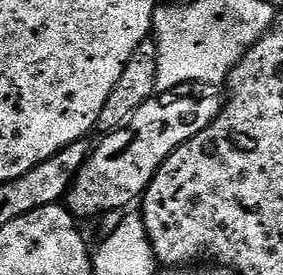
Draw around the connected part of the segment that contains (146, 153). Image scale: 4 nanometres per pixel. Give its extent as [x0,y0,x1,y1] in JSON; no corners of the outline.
[64,94,224,221]

